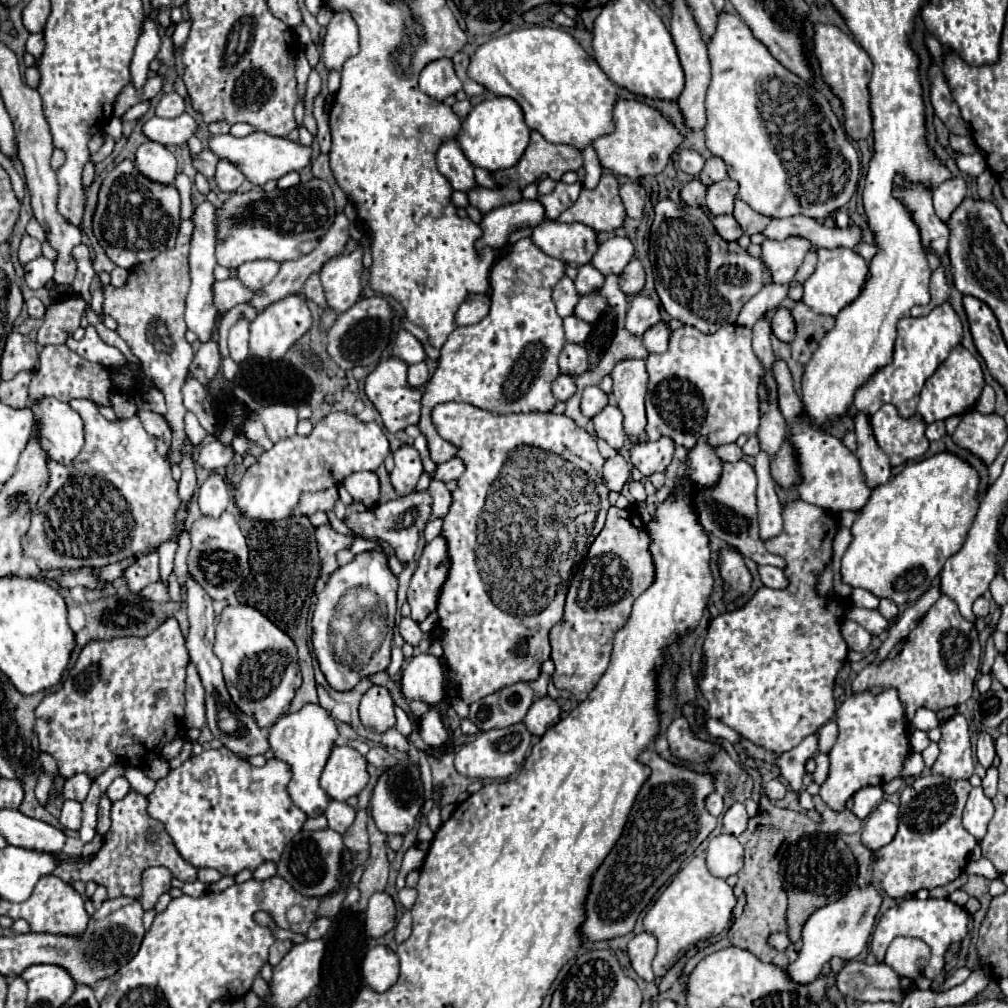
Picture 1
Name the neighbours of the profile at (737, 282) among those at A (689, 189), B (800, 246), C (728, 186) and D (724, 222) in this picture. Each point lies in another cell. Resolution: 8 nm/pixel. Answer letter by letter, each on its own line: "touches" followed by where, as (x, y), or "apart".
A: touches (692, 205)
B: touches (766, 268)
C: touches (707, 212)
D: touches (718, 233)

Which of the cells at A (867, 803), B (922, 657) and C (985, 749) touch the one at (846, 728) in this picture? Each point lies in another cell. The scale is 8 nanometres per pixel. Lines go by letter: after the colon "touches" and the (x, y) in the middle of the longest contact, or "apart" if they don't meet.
A: touches (864, 787)
B: touches (898, 700)
C: apart

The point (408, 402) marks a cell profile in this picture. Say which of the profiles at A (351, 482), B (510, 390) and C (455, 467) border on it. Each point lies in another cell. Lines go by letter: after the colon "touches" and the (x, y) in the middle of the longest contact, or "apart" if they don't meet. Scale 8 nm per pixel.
A: apart
B: touches (420, 406)
C: apart

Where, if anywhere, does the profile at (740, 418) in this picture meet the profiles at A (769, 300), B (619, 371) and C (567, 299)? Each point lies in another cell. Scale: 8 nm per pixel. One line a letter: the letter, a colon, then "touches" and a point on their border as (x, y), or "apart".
A: touches (743, 325)
B: touches (644, 400)
C: apart

